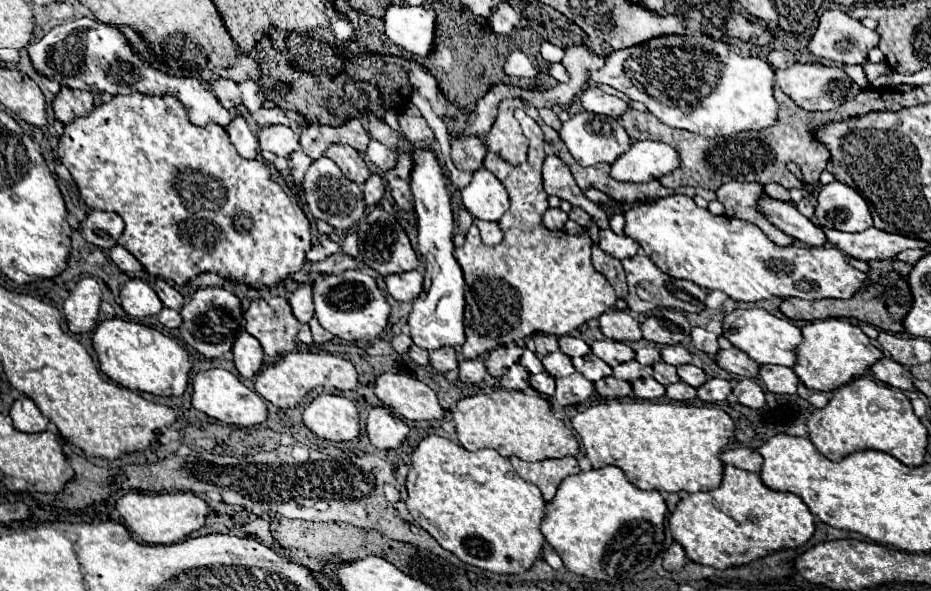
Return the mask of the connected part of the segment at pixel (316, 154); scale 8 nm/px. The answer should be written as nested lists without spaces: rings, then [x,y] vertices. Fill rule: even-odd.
[[[310,124],[310,126],[300,134],[300,146],[302,146],[302,150],[304,150],[312,160],[324,156],[328,144],[326,144],[326,140],[322,140],[322,134],[318,132],[318,124]]]

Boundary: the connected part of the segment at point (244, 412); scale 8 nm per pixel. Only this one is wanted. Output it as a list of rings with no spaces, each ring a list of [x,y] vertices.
[[[212,368],[212,370],[204,370],[198,372],[192,380],[192,406],[200,412],[204,412],[210,418],[216,418],[218,422],[224,424],[236,424],[236,426],[254,426],[254,424],[262,424],[266,422],[266,404],[264,400],[252,392],[250,388],[246,388],[234,374],[230,374],[228,370],[222,368]]]

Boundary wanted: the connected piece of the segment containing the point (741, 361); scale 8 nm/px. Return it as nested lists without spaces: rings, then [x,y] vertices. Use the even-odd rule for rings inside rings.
[[[730,348],[730,350],[720,350],[716,354],[716,362],[720,368],[724,368],[730,374],[742,376],[742,378],[756,378],[760,372],[760,364],[754,362],[750,356],[746,356],[742,350],[738,348]]]

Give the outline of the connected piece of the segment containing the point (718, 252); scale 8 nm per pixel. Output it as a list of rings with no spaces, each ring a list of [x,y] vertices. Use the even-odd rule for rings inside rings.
[[[668,196],[660,198],[656,204],[632,204],[624,210],[626,226],[624,234],[636,240],[646,256],[668,276],[682,278],[698,284],[700,288],[708,290],[722,290],[732,300],[742,302],[758,302],[764,298],[780,296],[780,298],[804,298],[804,300],[816,300],[816,298],[850,298],[856,290],[860,290],[866,284],[866,274],[848,266],[844,254],[834,246],[822,246],[822,248],[810,248],[810,246],[786,246],[780,248],[774,242],[770,242],[762,230],[750,222],[728,218],[728,216],[716,216],[708,212],[706,208],[698,208],[690,196]]]

